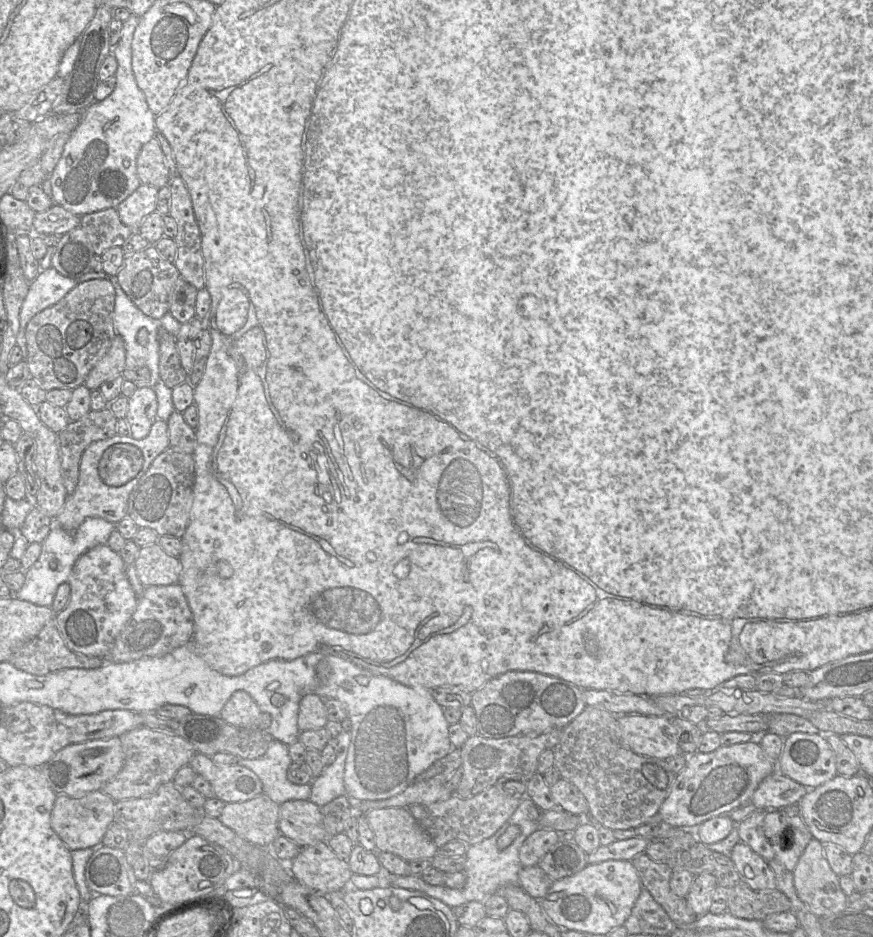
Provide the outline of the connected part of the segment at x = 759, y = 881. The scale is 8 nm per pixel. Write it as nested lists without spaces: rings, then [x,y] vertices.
[[[747,844],[735,845],[730,858],[742,880],[753,890],[777,889],[776,877],[768,862]]]

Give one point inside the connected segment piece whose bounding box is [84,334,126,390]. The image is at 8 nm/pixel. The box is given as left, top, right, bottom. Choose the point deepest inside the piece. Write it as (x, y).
(112, 364)

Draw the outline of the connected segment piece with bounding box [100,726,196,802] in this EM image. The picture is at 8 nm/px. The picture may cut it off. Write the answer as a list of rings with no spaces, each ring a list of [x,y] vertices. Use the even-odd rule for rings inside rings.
[[[140,726],[119,736],[124,753],[121,770],[100,791],[115,802],[130,798],[150,796],[159,785],[172,781],[179,768],[189,765],[196,753],[185,739],[166,732]]]

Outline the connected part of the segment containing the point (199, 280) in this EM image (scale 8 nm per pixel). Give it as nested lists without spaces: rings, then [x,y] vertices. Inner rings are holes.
[[[177,175],[170,183],[169,214],[176,223],[177,256],[173,262],[180,277],[197,290],[205,287],[205,265],[202,255],[202,236],[196,220],[188,189]]]

